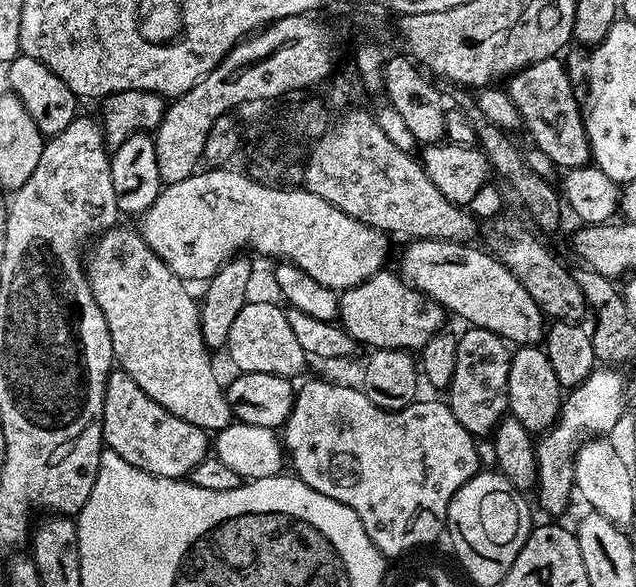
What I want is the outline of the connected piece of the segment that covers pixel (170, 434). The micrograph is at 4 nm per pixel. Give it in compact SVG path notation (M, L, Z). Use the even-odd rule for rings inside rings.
M120 367L110 372L103 399L101 435L104 444L115 451L131 467L139 467L156 477L188 478L189 472L211 453L208 432L159 407Z

